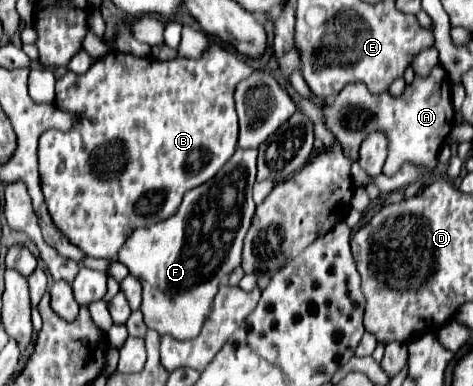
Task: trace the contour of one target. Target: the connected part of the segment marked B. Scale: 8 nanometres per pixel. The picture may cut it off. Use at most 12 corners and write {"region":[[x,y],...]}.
{"region":[[109,52],[39,138],[55,226],[115,258],[237,148],[247,58]]}

